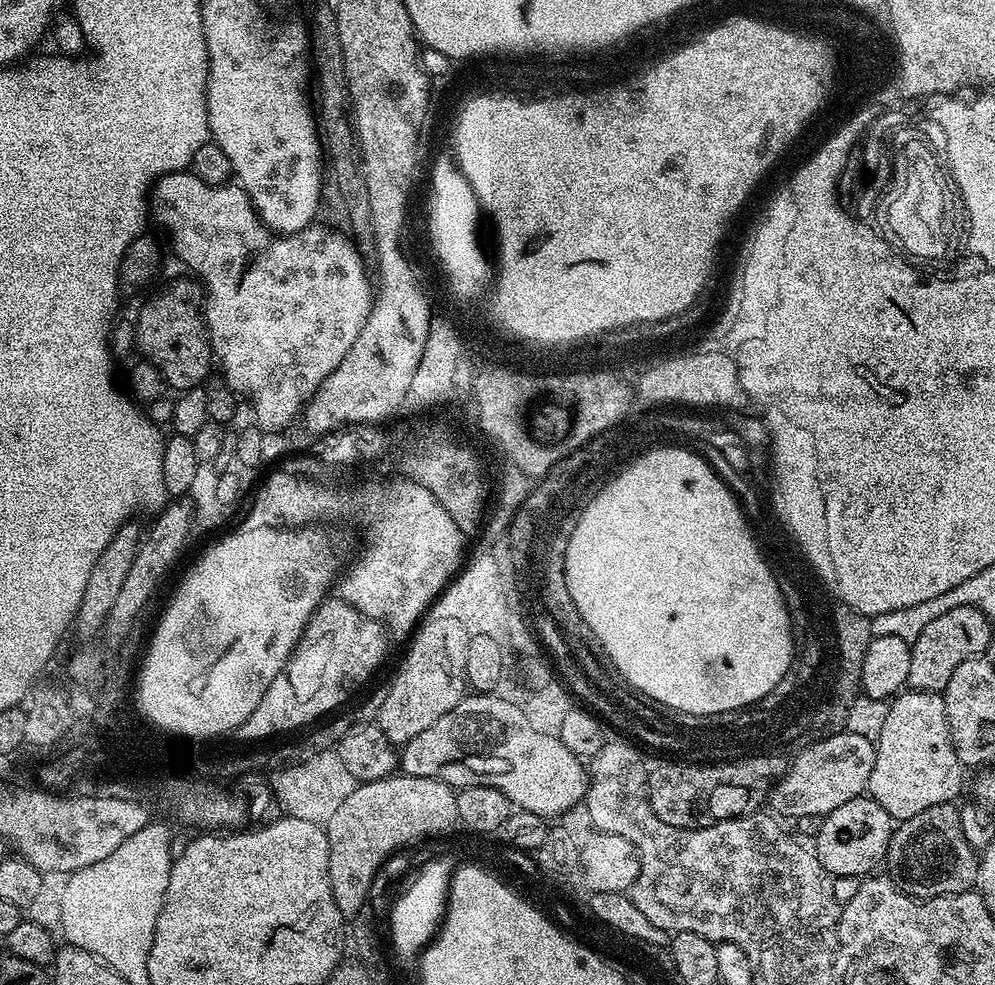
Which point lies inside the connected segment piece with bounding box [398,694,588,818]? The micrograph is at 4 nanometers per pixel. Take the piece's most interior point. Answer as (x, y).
(484, 741)

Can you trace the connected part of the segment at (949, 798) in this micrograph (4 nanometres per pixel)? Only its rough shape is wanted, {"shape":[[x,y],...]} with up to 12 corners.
{"shape":[[904,690],[866,792],[899,822],[953,803],[965,769],[944,697]]}

